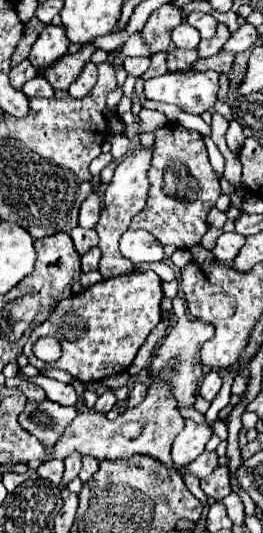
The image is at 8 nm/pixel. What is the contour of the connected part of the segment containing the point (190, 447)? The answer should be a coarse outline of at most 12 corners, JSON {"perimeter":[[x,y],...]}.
{"perimeter":[[185,421],[173,441],[171,457],[187,465],[205,451],[213,431]]}

